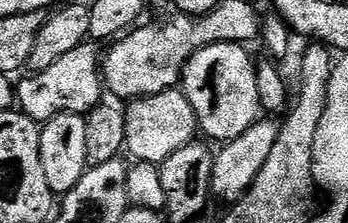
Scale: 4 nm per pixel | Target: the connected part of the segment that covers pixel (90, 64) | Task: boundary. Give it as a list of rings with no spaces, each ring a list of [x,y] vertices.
[[[91,42],[82,44],[77,46],[77,50],[69,50],[69,54],[53,62],[49,70],[24,75],[24,80],[18,81],[17,84],[18,111],[36,122],[46,122],[66,112],[88,114],[98,107],[105,96],[105,85],[101,71],[101,56],[100,53],[95,53],[94,47],[96,48],[96,45]]]

